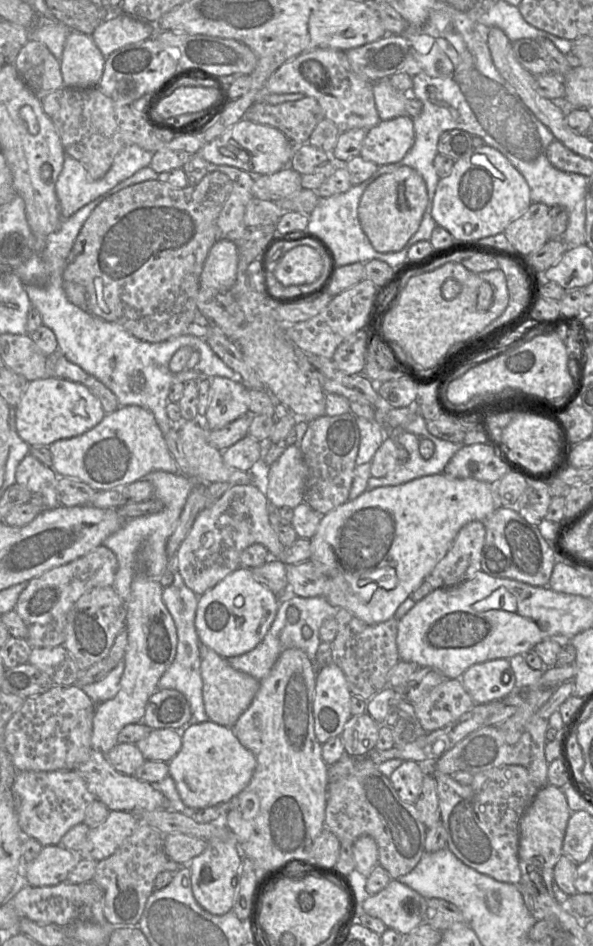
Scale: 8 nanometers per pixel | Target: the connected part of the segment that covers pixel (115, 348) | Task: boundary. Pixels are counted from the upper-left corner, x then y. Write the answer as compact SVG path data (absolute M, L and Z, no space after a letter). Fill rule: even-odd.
M20 266L12 269L21 279L32 307L39 310L43 325L54 332L58 349L63 355L110 389L121 407L136 405L150 411L163 435L176 426L166 413L168 393L172 385L198 381L203 377L237 380L236 373L223 363L205 340L188 334L159 343L139 340L122 326L102 320L72 304L63 288L64 280L61 274L43 281L37 268L27 270L26 266ZM184 346L197 351L200 360L194 370L184 369L174 374L169 370L170 360L177 350Z

